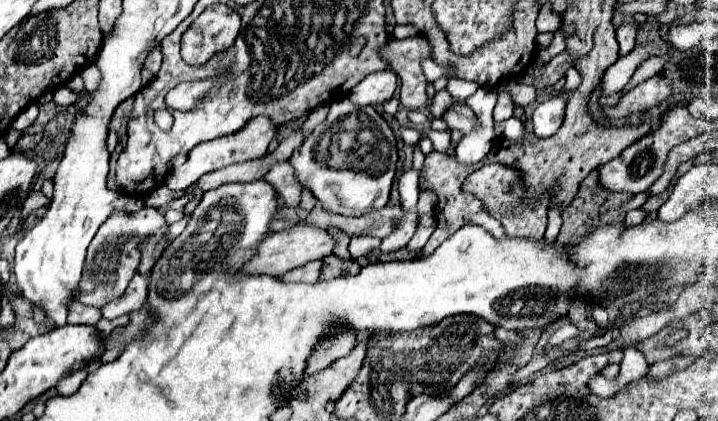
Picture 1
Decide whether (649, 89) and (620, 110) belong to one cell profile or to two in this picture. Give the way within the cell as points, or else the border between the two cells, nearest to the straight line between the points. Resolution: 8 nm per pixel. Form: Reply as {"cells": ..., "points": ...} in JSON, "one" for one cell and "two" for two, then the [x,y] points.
{"cells":"one","points":[[635,99]]}

